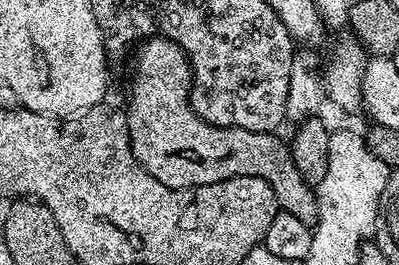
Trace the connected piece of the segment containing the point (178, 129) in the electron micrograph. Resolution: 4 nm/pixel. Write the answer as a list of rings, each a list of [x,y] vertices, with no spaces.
[[[150,37],[136,51],[133,88],[129,91],[129,104],[124,104],[123,110],[131,149],[141,168],[171,189],[211,185],[231,177],[259,177],[275,189],[280,210],[292,213],[304,223],[316,224],[317,192],[303,181],[288,146],[284,142],[281,144],[276,134],[217,127],[199,118],[189,104],[191,72],[188,62],[181,61],[173,71],[173,59],[186,58],[185,50],[175,41]]]

